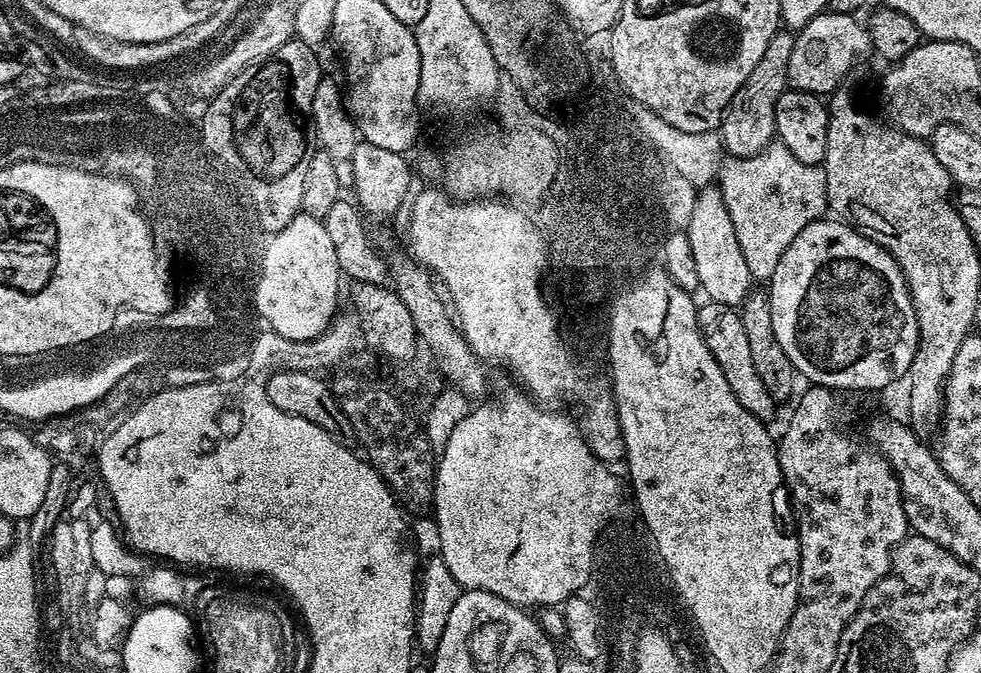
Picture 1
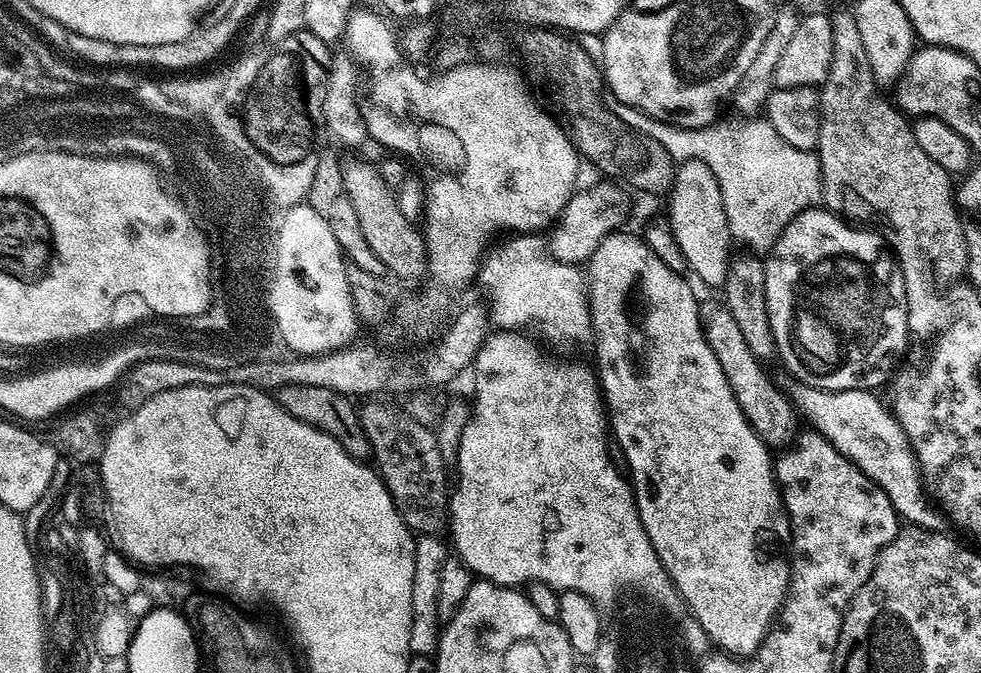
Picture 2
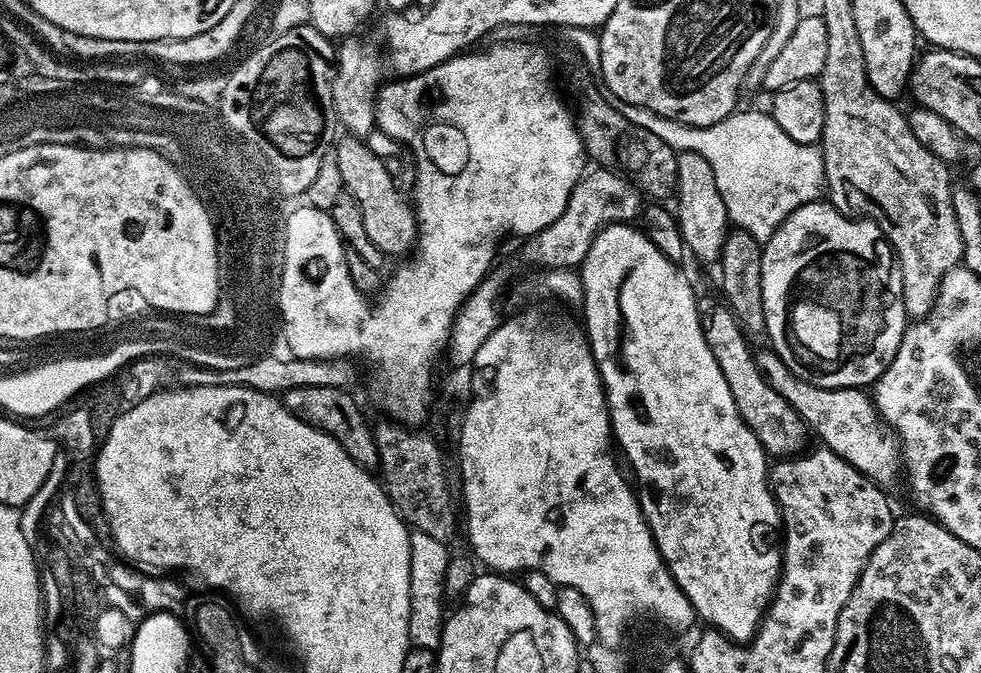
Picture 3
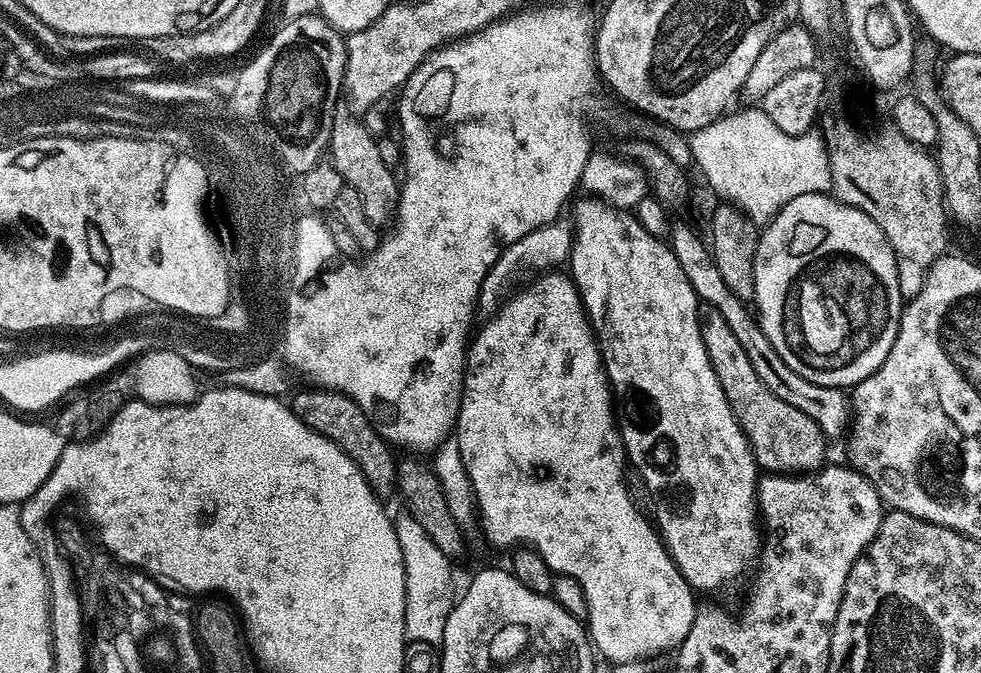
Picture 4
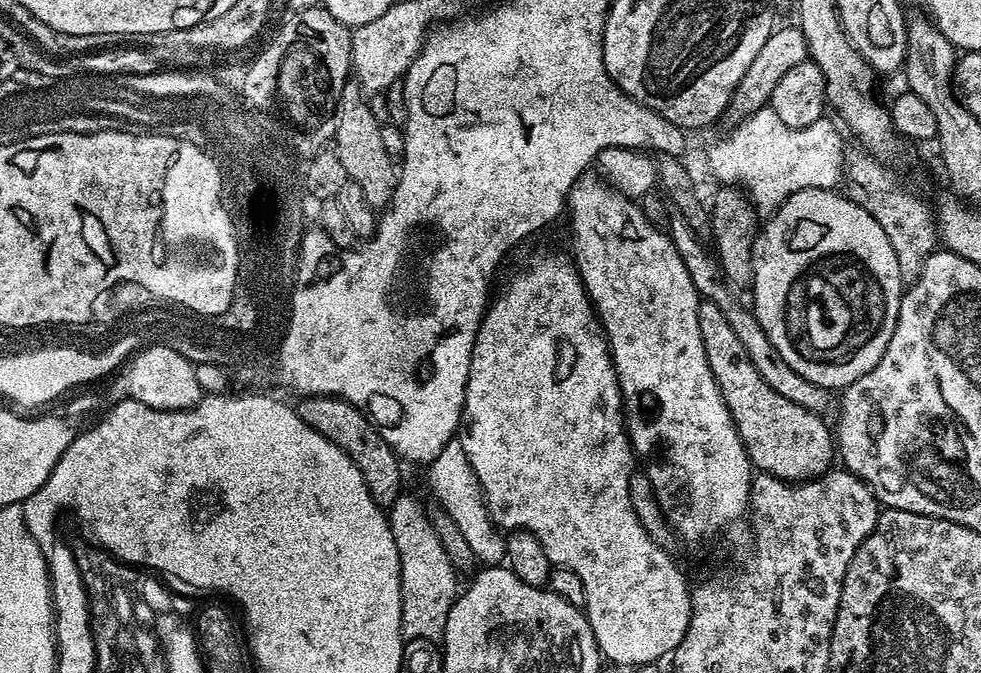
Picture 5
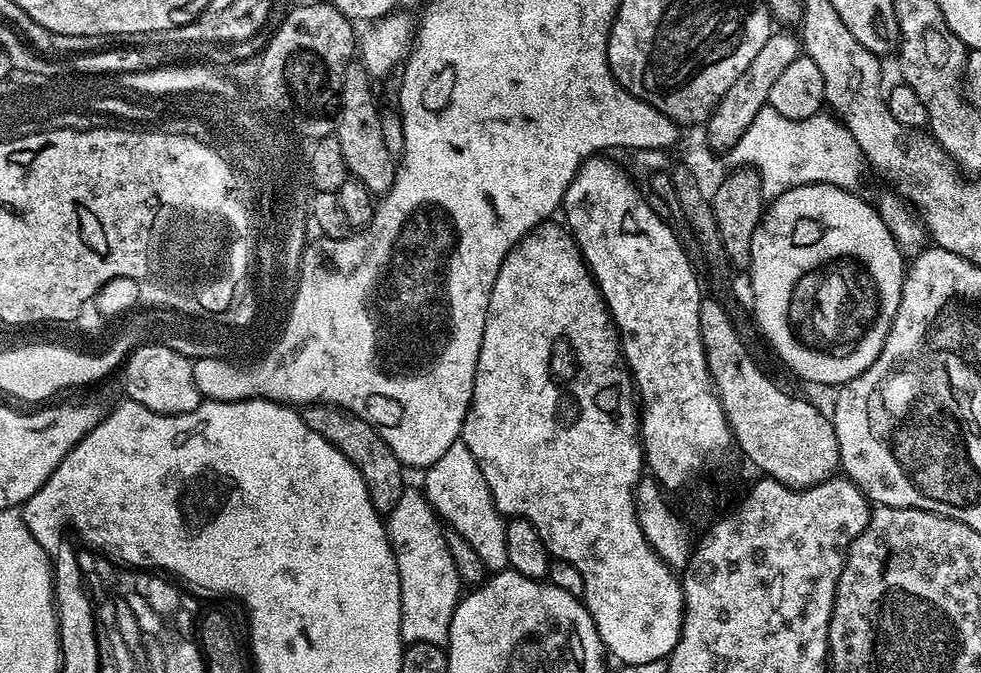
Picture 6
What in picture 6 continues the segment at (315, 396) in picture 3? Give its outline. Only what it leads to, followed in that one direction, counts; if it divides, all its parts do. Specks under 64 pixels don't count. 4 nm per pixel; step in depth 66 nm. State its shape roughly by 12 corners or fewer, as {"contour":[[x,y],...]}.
{"contour":[[309,404],[306,426],[362,474],[370,502],[398,506],[405,465],[362,418]]}

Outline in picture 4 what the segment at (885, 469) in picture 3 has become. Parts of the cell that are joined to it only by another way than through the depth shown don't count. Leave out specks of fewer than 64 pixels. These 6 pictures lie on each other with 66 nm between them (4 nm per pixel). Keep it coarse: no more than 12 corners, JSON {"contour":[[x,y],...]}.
{"contour":[[676,222],[670,247],[699,301],[714,306],[754,374],[832,440],[847,433],[843,389],[794,374],[709,245]]}

